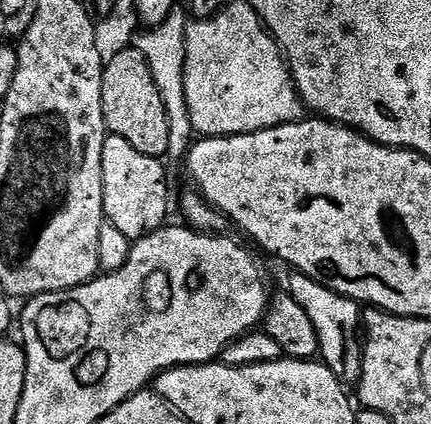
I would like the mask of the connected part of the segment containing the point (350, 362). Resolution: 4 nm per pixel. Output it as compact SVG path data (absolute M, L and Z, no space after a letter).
M291 271L288 291L290 297L296 302L296 306L304 309L308 314L312 326L316 329L318 339L318 356L321 363L336 374L336 378L344 386L357 385L362 376L362 363L364 362L364 312L358 301L336 294L328 290L328 286L320 286L312 278L308 278L302 272Z

